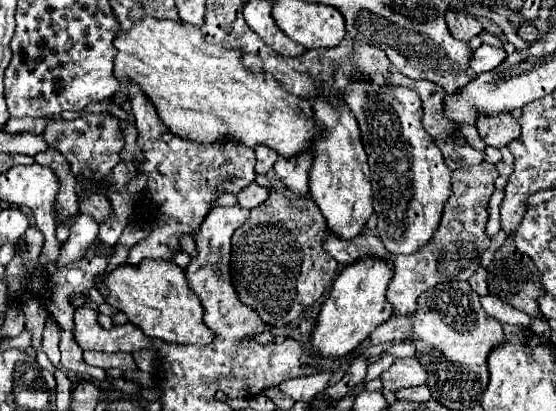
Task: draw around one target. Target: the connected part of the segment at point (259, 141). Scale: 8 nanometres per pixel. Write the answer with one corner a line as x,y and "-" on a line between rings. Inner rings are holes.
144,16
128,32
124,32
122,28
118,30
114,38
114,48
118,50
114,56
114,76
120,82
120,88
112,96
112,102
118,106
128,104
128,82
138,84
146,98
154,104
160,120
170,130
170,134
200,144
232,142
244,144
248,148
268,146
282,158
296,158
304,152
312,152
316,136
324,132
324,128
314,120
312,104
308,100
288,94
272,74
248,70
242,64
240,50
228,50
220,48
218,44
208,44
200,28
192,24

